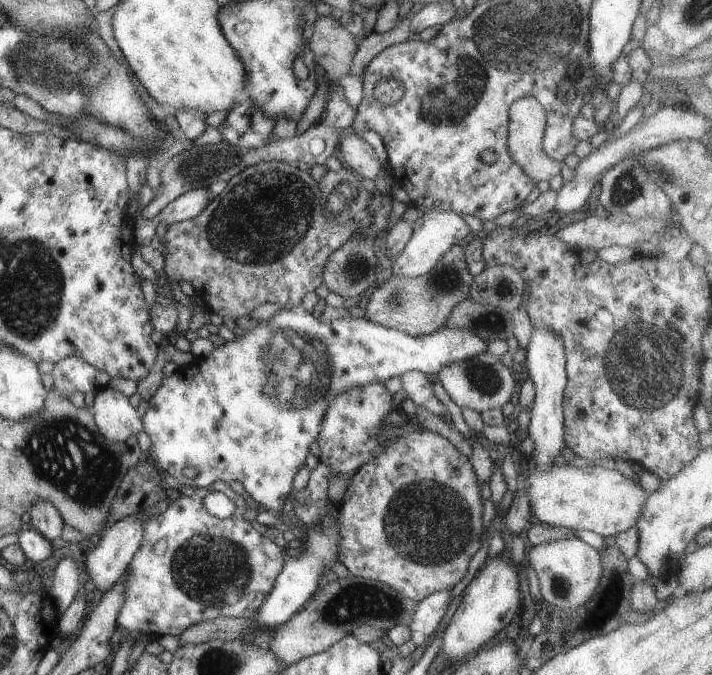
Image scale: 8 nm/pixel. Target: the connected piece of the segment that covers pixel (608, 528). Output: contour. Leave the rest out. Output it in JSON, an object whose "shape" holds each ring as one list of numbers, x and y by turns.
{"shape":[[552,464,545,469,531,465,524,483,530,513,545,525,566,527,574,532,591,531,603,538,614,537,636,524,647,499,637,483,614,470,592,465,577,468,567,464,559,468]]}

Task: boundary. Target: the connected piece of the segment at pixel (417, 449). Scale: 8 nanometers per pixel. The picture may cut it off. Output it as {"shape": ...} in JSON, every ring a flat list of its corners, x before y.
{"shape":[[410,429,405,436,397,437,392,443,389,442,388,446,384,448,384,450,373,459,370,459,369,462,367,462,365,465,362,465,357,472,351,476,351,481,346,486,346,489,343,493,342,499,341,499,341,506,339,506,339,514,338,514,338,520,336,527,338,528,338,533,340,536,340,541,338,542,338,555,337,560,340,563,343,563,343,566,348,570,349,576,353,575,354,577,361,577,364,579,369,579,370,581,377,581,380,583,385,583,386,585,391,586,393,590,396,590,398,593,401,593,403,597,414,600,414,601,422,601,426,596,429,596,431,593,437,592,437,591,449,591,461,578,463,578,463,575,465,574,467,570,467,563,469,562,469,559,473,554,475,554,475,551,481,546,481,536,484,535,484,528,483,528,483,521,481,521,481,511,482,511,482,502,481,502,481,495,479,492,480,488,477,484,477,477,474,473,473,465,469,462,468,457,463,456,462,454,459,454,457,452,457,449,447,440,446,438,443,438,440,434,437,434,436,432,427,430,427,429,416,429,414,432]]}

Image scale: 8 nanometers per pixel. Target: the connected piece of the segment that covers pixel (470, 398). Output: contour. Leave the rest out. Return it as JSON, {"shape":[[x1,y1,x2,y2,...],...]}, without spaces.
{"shape":[[485,352,477,354,473,358,465,358,460,362,453,362,447,366,441,366,441,370,435,372,438,383,461,411,471,409,477,413,488,409,501,409,511,398,511,394,518,389,519,381,514,370,507,369,499,357]]}

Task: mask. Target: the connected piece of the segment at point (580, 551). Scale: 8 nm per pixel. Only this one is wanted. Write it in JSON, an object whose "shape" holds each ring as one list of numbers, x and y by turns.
{"shape":[[577,537,532,546,527,552,527,560,539,580,543,603,561,610,586,604,595,593,602,572,598,552]]}

